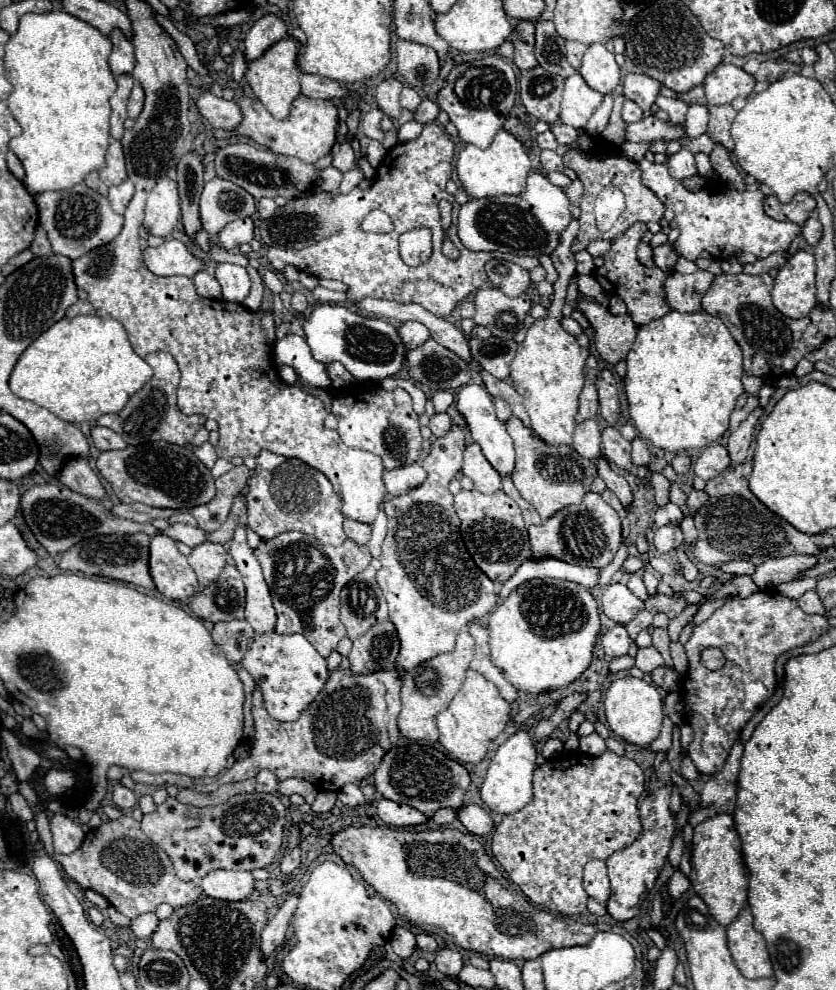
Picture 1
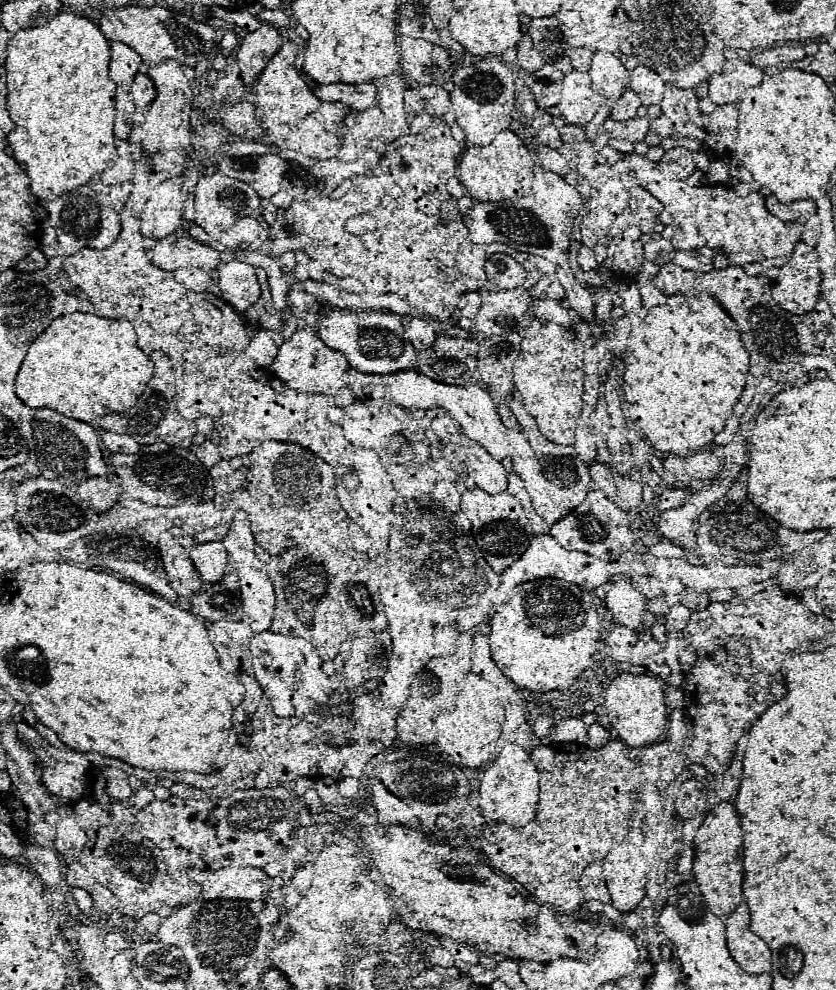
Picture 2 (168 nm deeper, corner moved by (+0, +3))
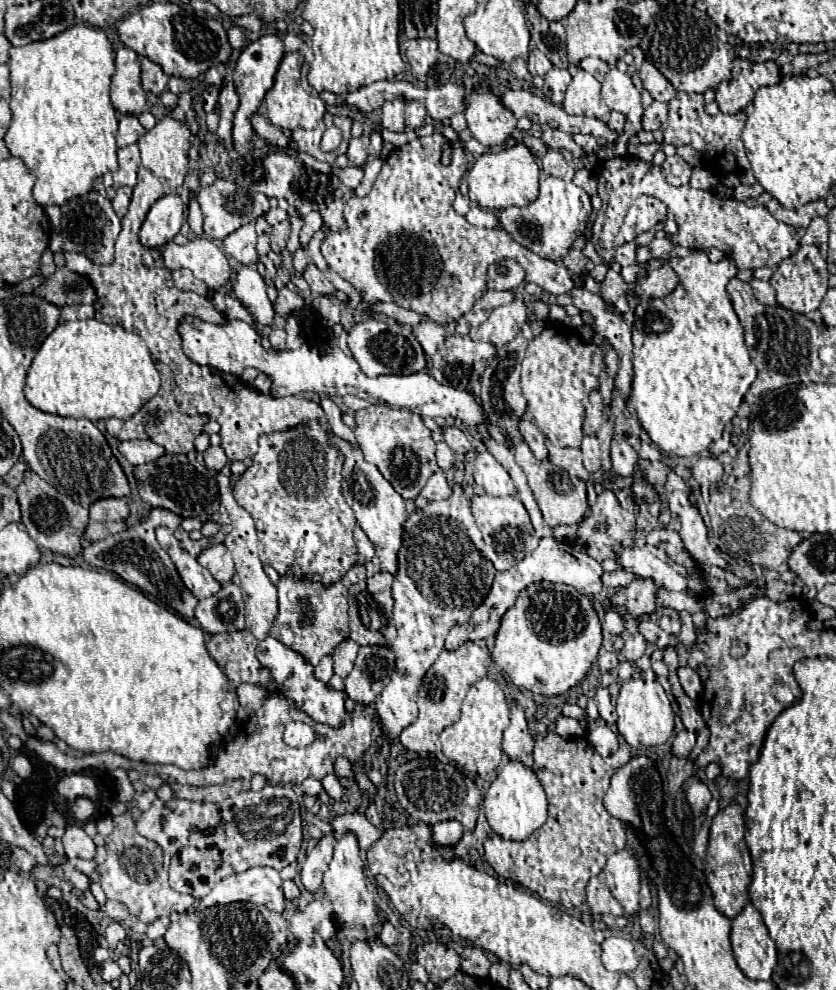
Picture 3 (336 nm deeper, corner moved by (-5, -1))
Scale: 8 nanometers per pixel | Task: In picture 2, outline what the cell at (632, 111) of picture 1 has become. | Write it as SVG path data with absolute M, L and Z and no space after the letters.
M626 87L626 91L614 101L612 109L610 109L610 117L612 119L632 119L636 109L638 109L638 95L632 87Z

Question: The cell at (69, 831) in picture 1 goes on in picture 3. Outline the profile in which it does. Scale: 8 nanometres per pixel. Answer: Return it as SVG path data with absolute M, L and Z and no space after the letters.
M69 825L65 829L63 847L65 847L65 853L69 859L73 859L73 857L93 859L93 855L95 855L95 843L79 825Z

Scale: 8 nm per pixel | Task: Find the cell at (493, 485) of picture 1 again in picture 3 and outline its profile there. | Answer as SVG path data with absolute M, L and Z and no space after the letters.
M479 447L481 451L477 453L475 457L475 471L481 475L481 483L483 483L483 489L487 495L515 495L515 485L511 481L511 477L507 475L505 467L485 449L485 447Z

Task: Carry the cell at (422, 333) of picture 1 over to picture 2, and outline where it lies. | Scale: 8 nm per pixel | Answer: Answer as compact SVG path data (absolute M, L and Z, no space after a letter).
M410 317L406 321L406 333L416 349L430 349L434 343L434 327L428 317Z

